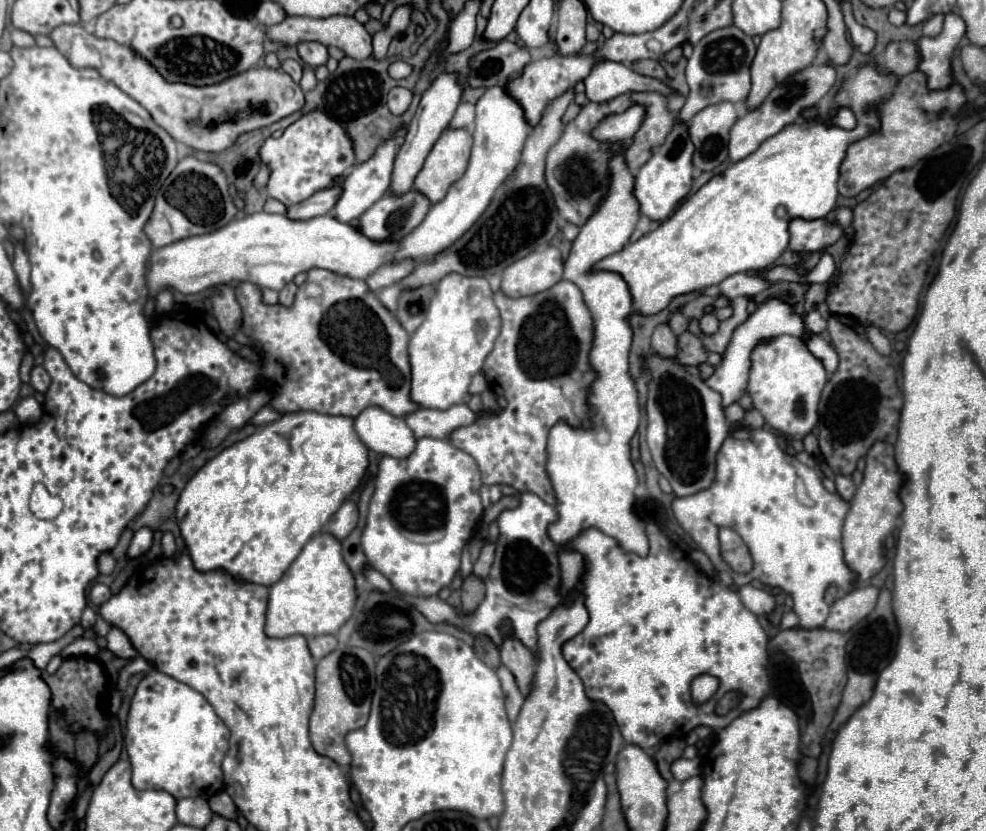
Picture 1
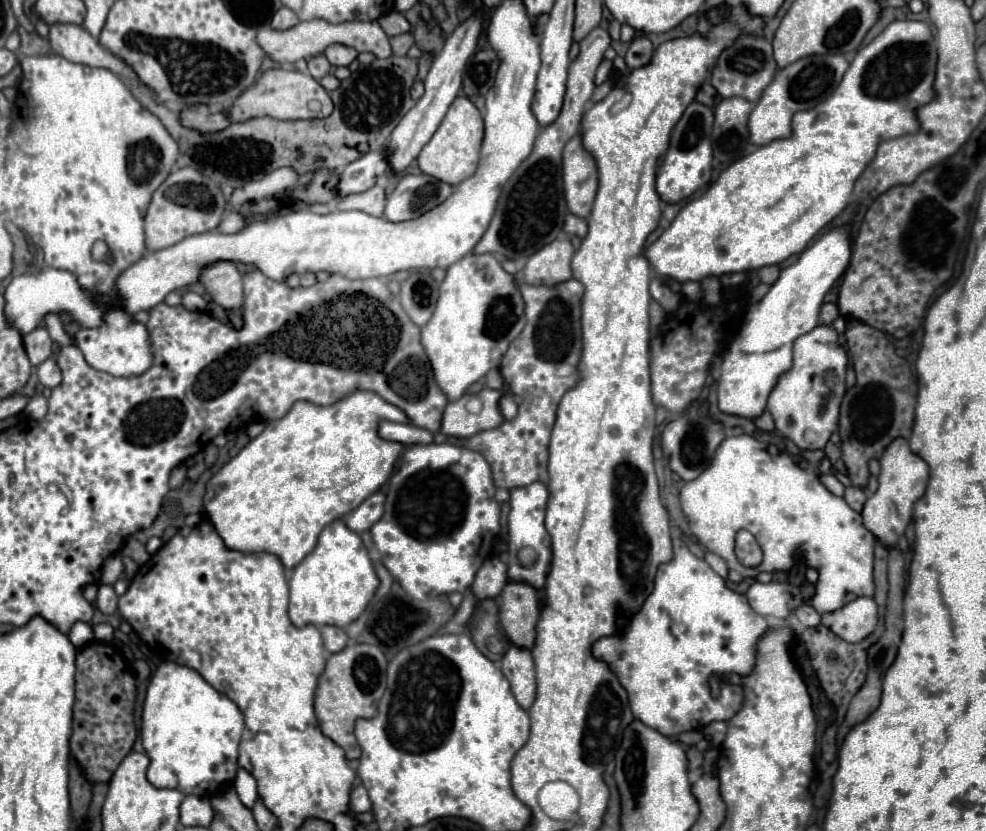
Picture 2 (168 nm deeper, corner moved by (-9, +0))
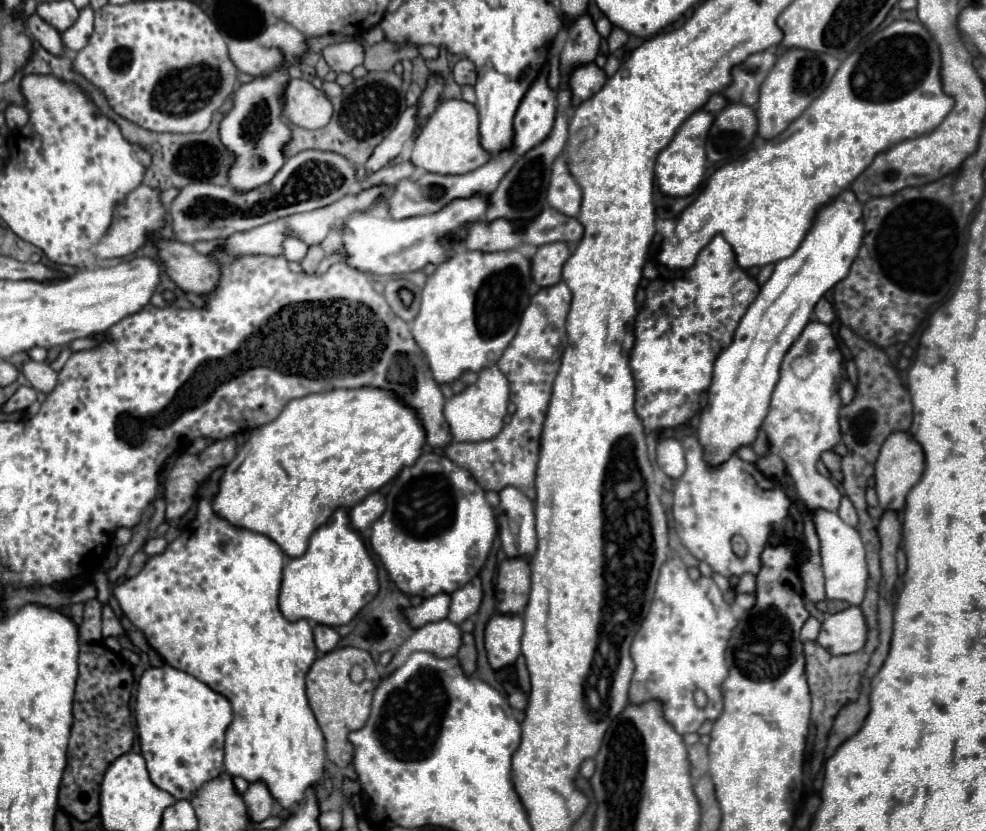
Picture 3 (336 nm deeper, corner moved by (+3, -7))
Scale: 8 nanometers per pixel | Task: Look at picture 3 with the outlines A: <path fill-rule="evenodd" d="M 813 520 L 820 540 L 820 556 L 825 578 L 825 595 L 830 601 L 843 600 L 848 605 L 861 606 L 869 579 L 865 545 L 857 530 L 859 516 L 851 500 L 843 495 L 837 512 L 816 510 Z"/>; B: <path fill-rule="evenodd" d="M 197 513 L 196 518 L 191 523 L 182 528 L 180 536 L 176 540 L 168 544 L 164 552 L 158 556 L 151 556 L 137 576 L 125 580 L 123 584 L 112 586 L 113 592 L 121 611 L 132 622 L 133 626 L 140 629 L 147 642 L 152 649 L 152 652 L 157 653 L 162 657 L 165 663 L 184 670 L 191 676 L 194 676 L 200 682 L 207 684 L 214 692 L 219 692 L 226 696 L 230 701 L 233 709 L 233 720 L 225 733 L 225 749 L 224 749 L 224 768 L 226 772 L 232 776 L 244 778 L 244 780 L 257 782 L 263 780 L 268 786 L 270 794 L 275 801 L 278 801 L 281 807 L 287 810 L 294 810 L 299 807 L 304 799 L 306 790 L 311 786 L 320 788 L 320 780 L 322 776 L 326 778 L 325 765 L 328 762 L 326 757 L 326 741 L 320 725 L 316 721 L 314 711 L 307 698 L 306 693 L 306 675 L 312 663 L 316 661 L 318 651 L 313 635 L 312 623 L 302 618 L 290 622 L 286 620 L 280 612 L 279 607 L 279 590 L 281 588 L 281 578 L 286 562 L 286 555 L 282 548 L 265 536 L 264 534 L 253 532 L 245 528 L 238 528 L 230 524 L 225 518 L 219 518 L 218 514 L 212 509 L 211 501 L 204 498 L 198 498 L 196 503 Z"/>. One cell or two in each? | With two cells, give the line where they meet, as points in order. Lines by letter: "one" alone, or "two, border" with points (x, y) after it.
A: two, border (836, 513), (847, 523), (856, 527)
B: one

